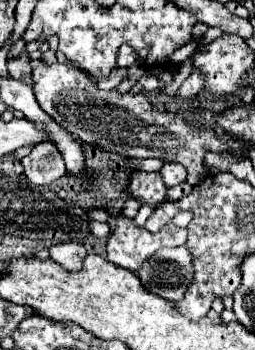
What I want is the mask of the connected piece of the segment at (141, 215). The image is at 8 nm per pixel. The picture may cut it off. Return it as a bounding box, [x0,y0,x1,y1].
[133,203,162,227]

